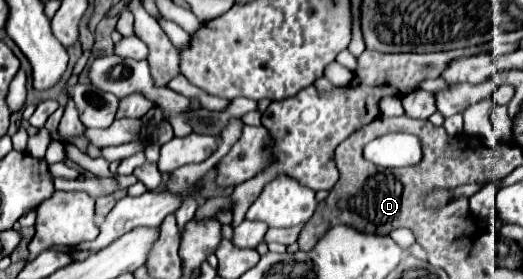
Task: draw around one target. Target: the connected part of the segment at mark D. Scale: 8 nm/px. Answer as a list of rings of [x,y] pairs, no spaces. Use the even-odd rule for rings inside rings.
[[[406,115],[392,119],[378,117],[336,147],[336,167],[340,171],[340,179],[330,189],[328,197],[318,203],[312,219],[308,219],[308,223],[302,227],[298,235],[300,251],[310,251],[316,241],[334,225],[350,225],[362,233],[376,235],[388,235],[396,227],[408,227],[428,253],[446,247],[460,247],[478,235],[478,229],[470,227],[476,223],[468,209],[468,199],[464,197],[436,211],[420,207],[420,195],[424,195],[426,189],[458,187],[464,183],[484,185],[488,181],[480,161],[476,137],[464,133],[450,137],[444,127],[434,127],[428,119],[412,119]],[[388,131],[410,131],[420,135],[420,143],[424,143],[422,161],[410,169],[382,169],[374,163],[368,163],[362,155],[362,141],[372,141]]]

